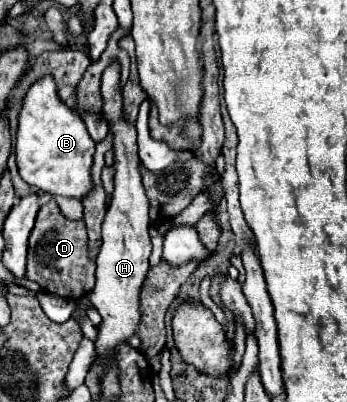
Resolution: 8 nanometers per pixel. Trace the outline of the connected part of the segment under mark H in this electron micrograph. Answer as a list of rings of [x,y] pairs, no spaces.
[[[118,61],[110,63],[102,73],[100,83],[102,95],[102,115],[114,135],[114,193],[110,207],[106,211],[106,219],[102,223],[102,247],[98,255],[96,269],[96,287],[88,293],[88,299],[102,315],[102,325],[98,327],[100,335],[96,339],[98,357],[106,357],[114,351],[114,345],[126,341],[126,337],[136,335],[140,313],[138,313],[138,297],[142,281],[148,273],[148,257],[152,251],[150,243],[150,201],[142,187],[140,175],[140,157],[136,147],[136,127],[124,119],[122,113],[122,89],[120,89],[120,65]]]

